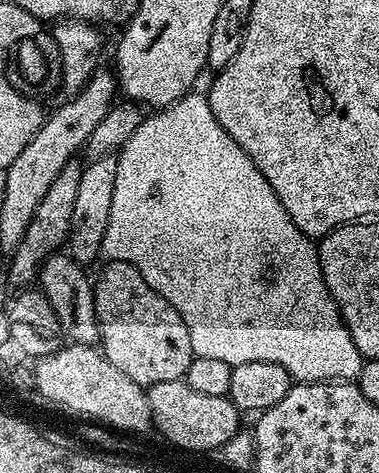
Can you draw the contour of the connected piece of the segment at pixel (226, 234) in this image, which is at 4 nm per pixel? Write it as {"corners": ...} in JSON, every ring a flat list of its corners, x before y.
{"corners":[[190,92,184,94,178,102,158,109,150,116,142,117,139,128,121,147,116,155,117,171,115,172,115,200,111,204,111,220,107,220,107,232,101,245,102,255,109,262,126,262,131,264,183,316,183,324,187,324,187,336,191,336,191,348,196,356,207,356,210,360,224,360,228,366,251,364,251,360,263,360,267,364,283,364,287,368,290,379,303,382,335,382,338,380,355,380,361,371,363,361,359,348,355,348,355,340,351,340,351,332,341,318,341,309,335,304,327,284,323,280,323,272,319,264,317,246,314,239,309,238,299,228,295,228,295,220,287,216,287,208,279,204,279,196,275,196,275,188,267,184,263,172,255,168,251,156,231,140,231,136,215,120,215,112,211,112,211,104,204,93]]}

